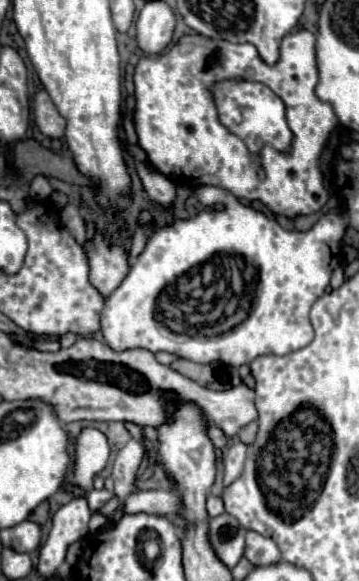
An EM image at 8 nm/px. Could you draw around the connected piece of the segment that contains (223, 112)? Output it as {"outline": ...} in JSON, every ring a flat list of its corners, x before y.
{"outline":[[223,81,213,89,213,93,221,123,231,133,241,137,251,151,259,151,265,143,277,151,289,149,291,131,285,121,285,105,267,85,253,81]]}

